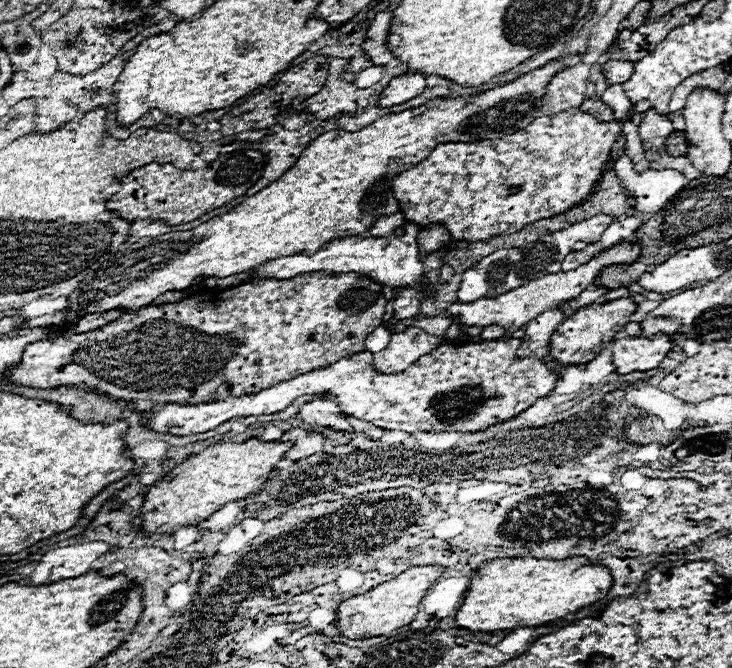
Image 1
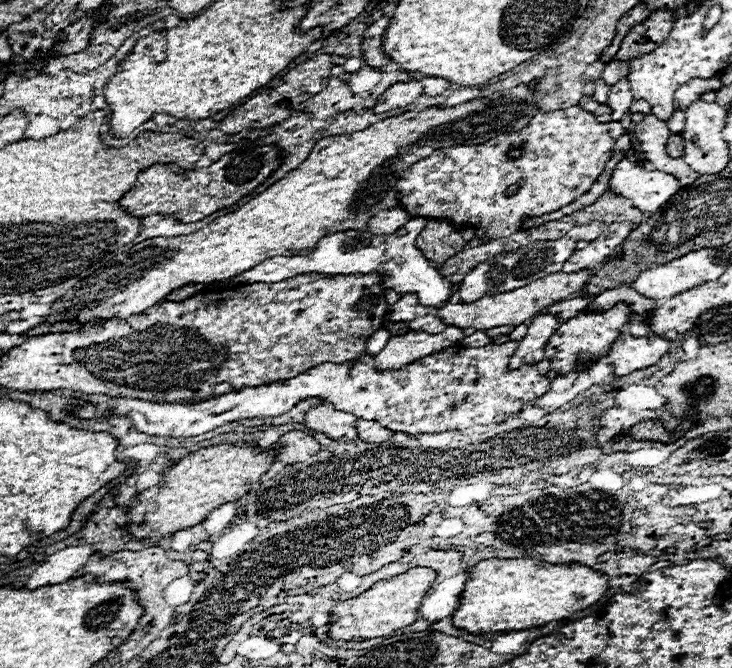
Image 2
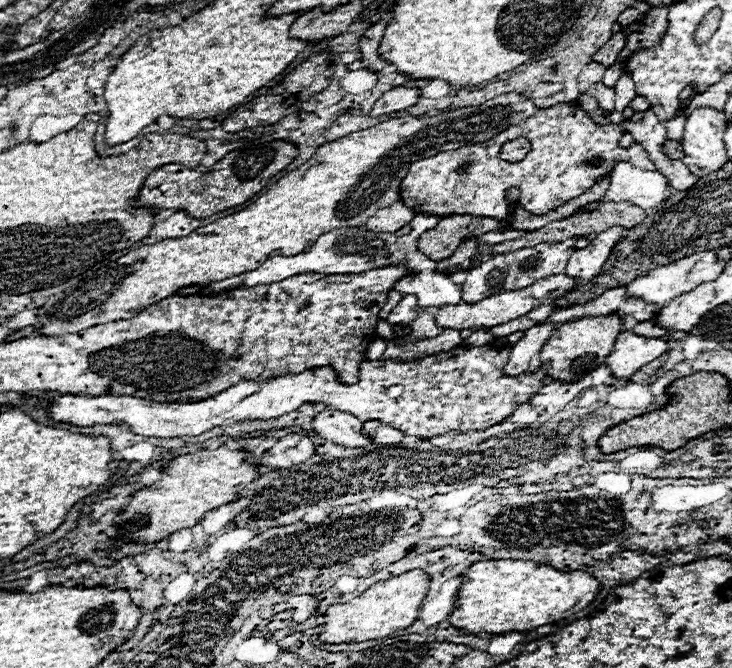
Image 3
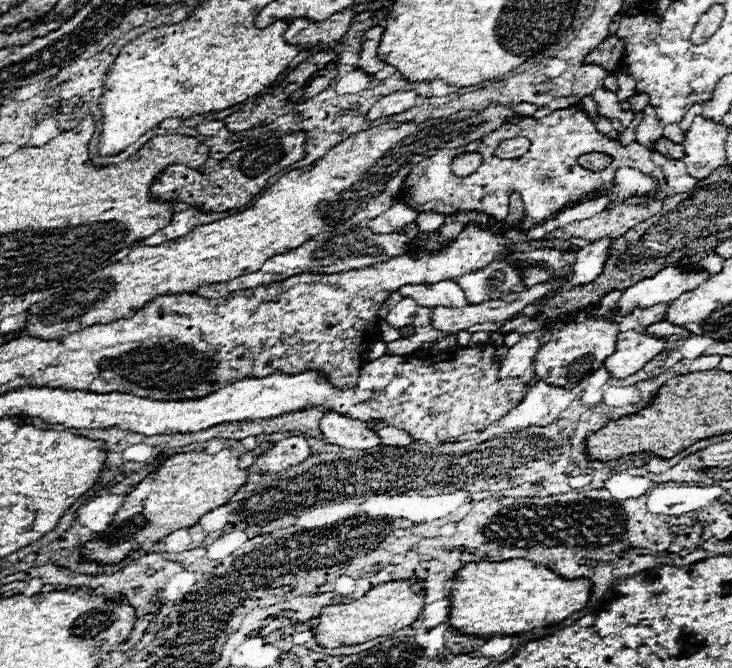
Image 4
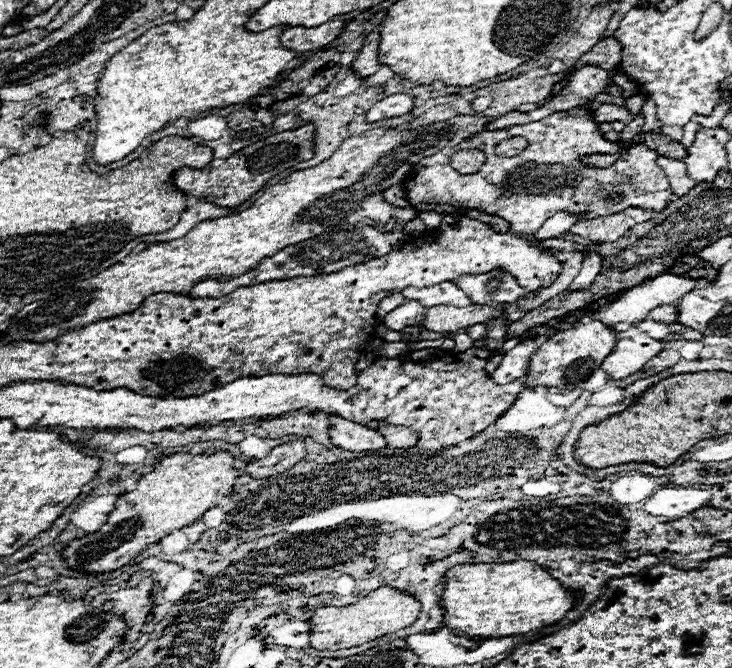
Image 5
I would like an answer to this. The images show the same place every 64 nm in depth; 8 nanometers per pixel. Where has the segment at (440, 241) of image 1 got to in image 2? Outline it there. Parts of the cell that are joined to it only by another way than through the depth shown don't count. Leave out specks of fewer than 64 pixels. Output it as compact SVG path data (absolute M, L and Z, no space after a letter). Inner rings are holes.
M432 220L418 236L418 248L428 260L444 262L460 252L472 238L476 228L456 228L450 220Z

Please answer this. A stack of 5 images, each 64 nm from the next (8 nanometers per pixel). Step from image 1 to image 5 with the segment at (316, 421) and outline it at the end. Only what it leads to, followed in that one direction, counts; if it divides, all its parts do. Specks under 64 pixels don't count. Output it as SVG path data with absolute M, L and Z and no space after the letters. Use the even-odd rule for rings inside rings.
M330 416L328 420L330 420L330 438L336 448L348 452L366 452L366 450L380 450L388 446L384 436L372 428L336 416Z

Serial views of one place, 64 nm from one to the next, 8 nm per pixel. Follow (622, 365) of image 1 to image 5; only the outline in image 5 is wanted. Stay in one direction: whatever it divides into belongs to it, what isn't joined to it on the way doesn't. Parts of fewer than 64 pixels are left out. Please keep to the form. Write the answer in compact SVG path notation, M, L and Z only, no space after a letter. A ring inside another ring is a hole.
M630 326L624 332L616 332L616 344L612 354L606 356L604 364L600 366L612 380L626 378L656 356L662 350L662 342L650 338L646 332Z

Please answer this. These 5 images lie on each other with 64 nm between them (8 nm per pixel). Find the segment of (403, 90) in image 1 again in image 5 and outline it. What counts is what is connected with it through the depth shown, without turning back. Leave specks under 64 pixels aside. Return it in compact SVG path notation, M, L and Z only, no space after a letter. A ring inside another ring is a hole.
M392 94L386 96L384 100L376 102L368 114L366 114L366 122L378 122L378 120L386 120L386 118L398 118L408 114L414 108L414 98L410 94Z

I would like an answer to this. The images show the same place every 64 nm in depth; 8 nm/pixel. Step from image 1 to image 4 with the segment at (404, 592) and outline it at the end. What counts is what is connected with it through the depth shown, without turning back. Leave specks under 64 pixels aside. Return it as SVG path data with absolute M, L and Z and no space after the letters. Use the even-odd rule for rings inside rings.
M386 582L374 586L366 596L350 604L336 604L322 608L318 616L318 624L314 626L316 644L324 648L354 646L374 640L378 636L390 636L396 630L410 626L414 620L418 620L424 606L424 592L414 588L416 582Z

